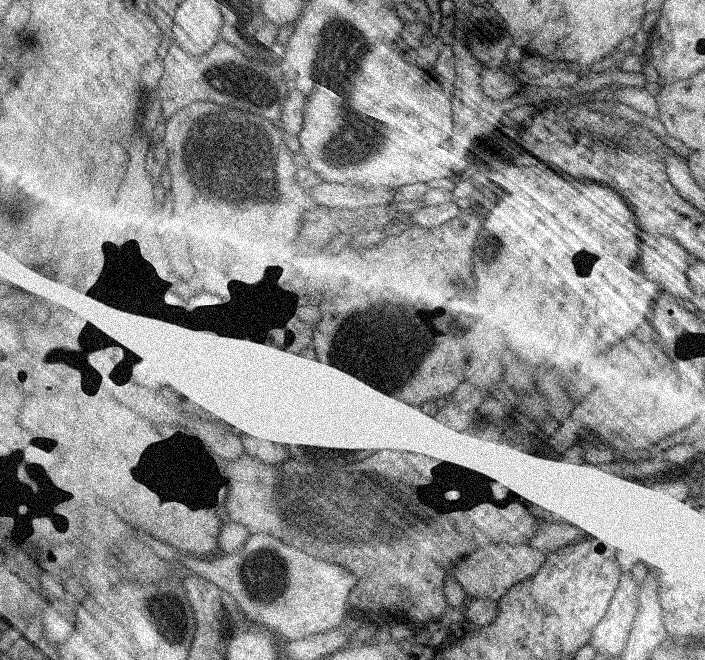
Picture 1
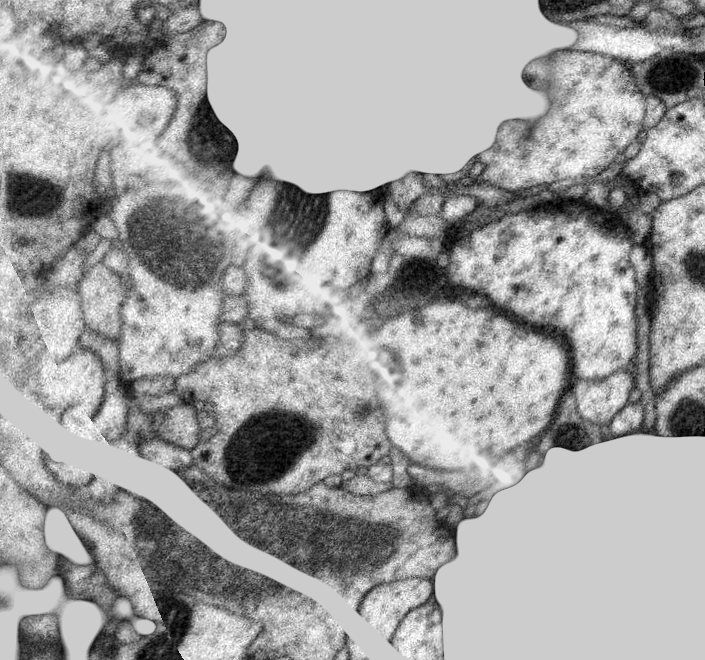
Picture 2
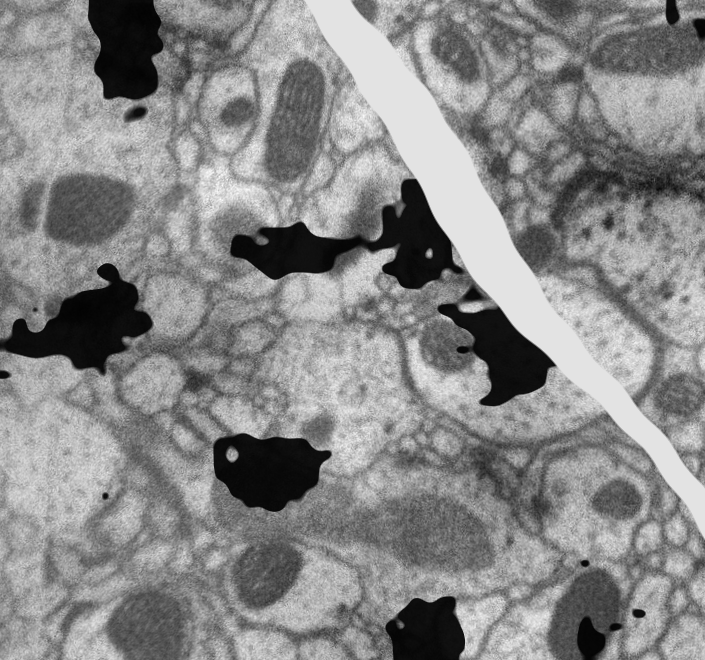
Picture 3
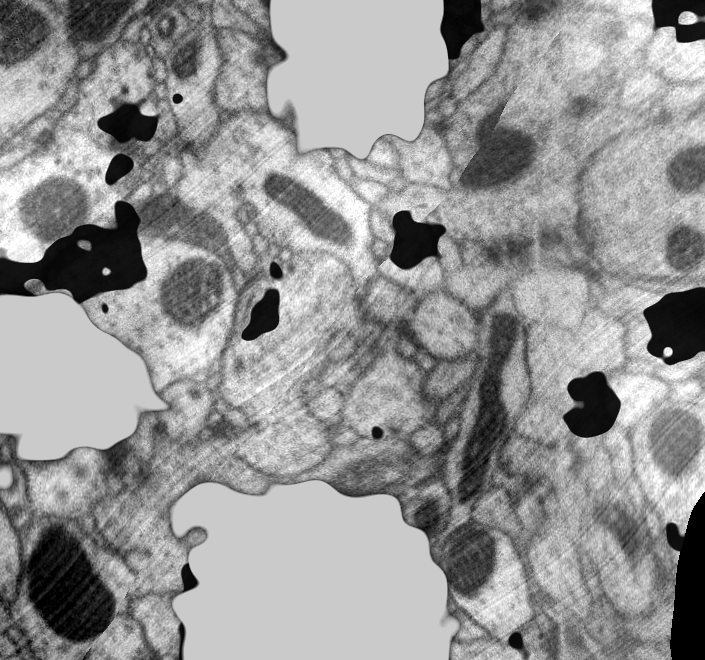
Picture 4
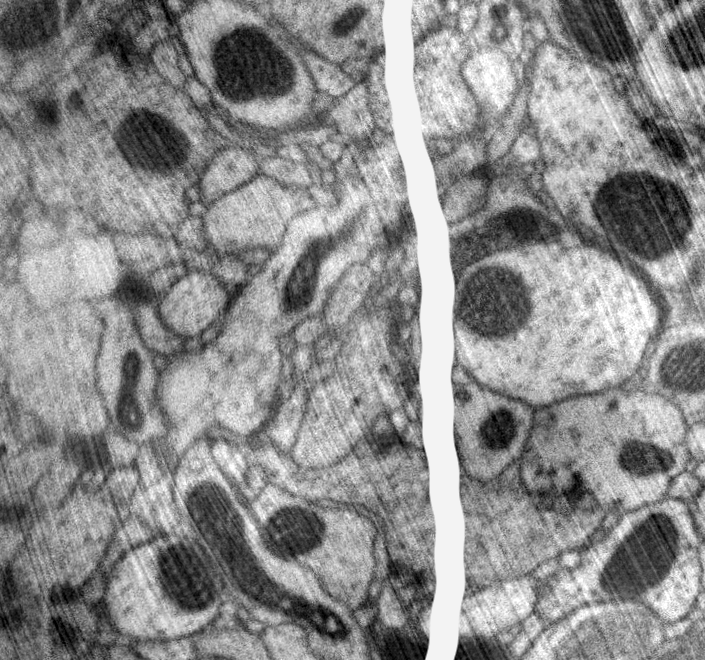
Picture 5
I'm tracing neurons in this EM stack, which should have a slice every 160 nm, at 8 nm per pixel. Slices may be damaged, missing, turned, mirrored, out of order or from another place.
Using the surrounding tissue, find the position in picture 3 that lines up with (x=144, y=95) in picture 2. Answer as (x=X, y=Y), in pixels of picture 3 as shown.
(x=223, y=82)

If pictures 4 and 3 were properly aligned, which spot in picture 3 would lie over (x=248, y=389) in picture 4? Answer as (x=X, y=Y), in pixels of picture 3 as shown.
(x=381, y=419)

